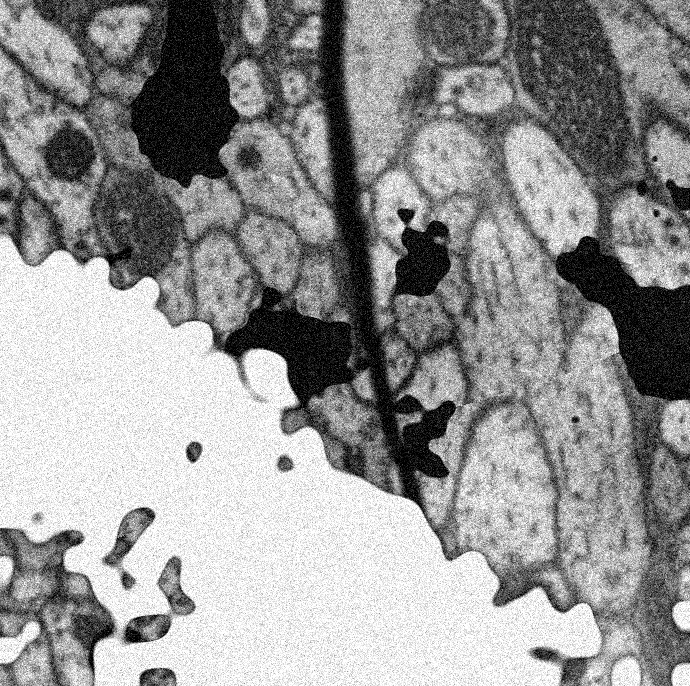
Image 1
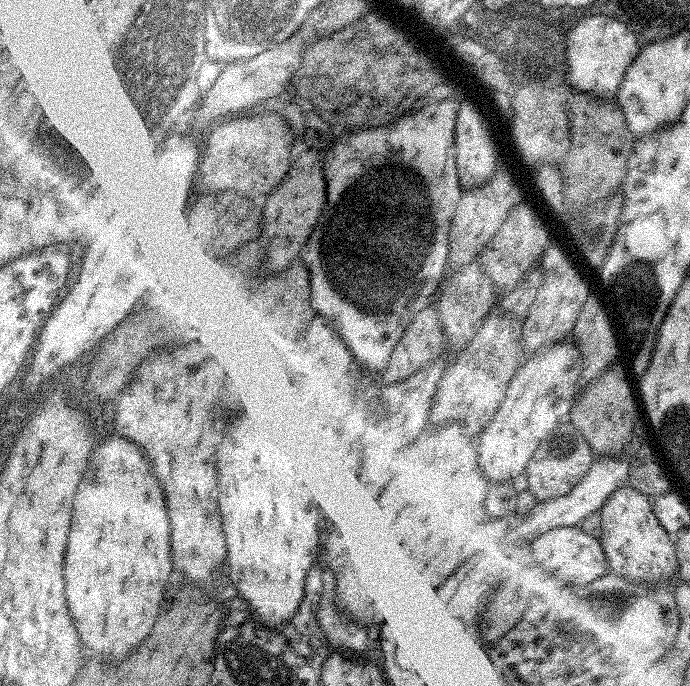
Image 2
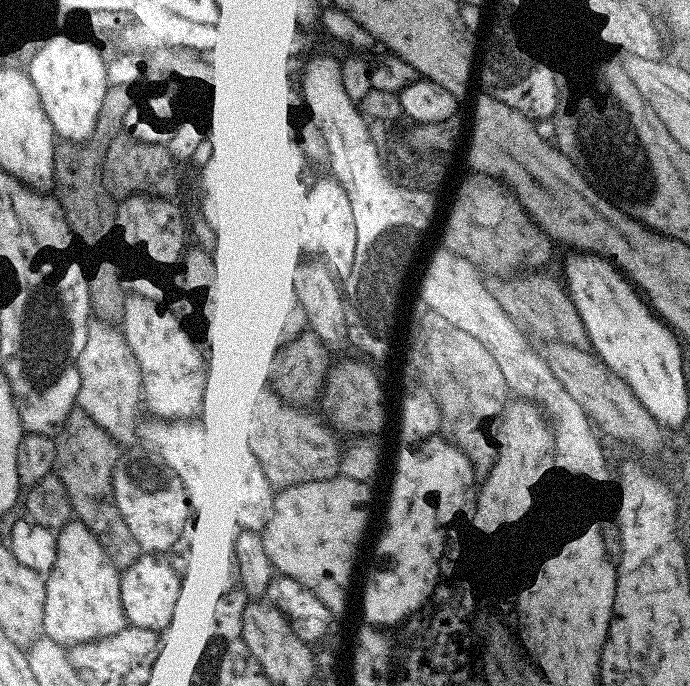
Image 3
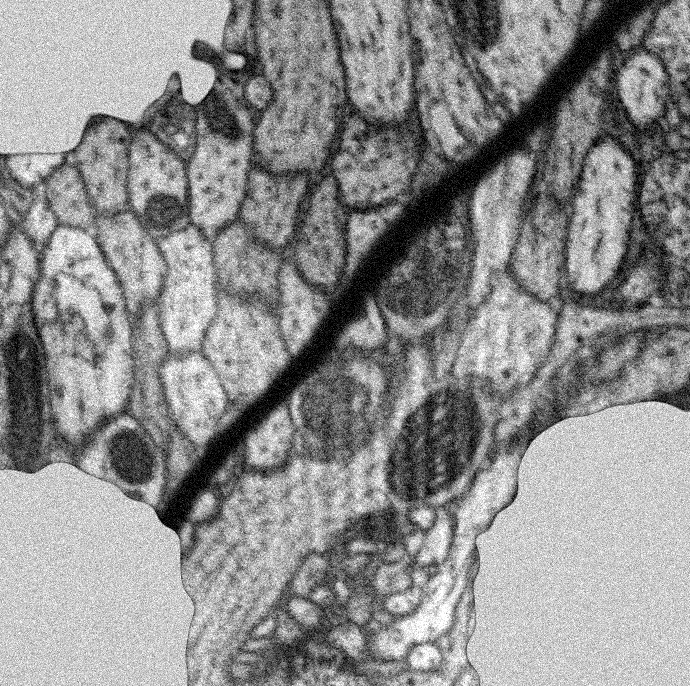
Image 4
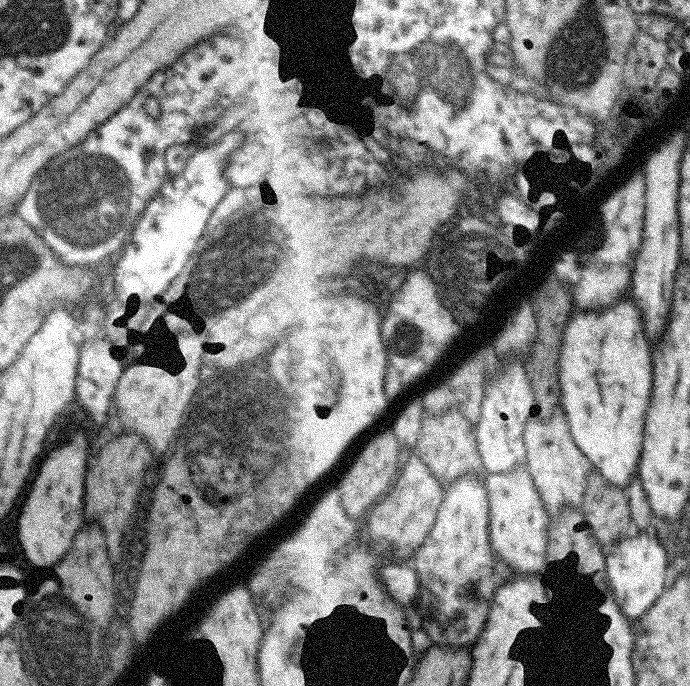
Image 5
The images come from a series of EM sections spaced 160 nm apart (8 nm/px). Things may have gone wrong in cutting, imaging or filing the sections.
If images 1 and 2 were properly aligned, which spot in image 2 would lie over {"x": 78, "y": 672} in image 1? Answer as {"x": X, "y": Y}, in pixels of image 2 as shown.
{"x": 659, "y": 620}

